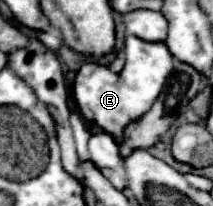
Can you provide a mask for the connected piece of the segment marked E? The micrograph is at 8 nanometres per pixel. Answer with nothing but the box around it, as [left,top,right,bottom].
[73,36,173,138]

